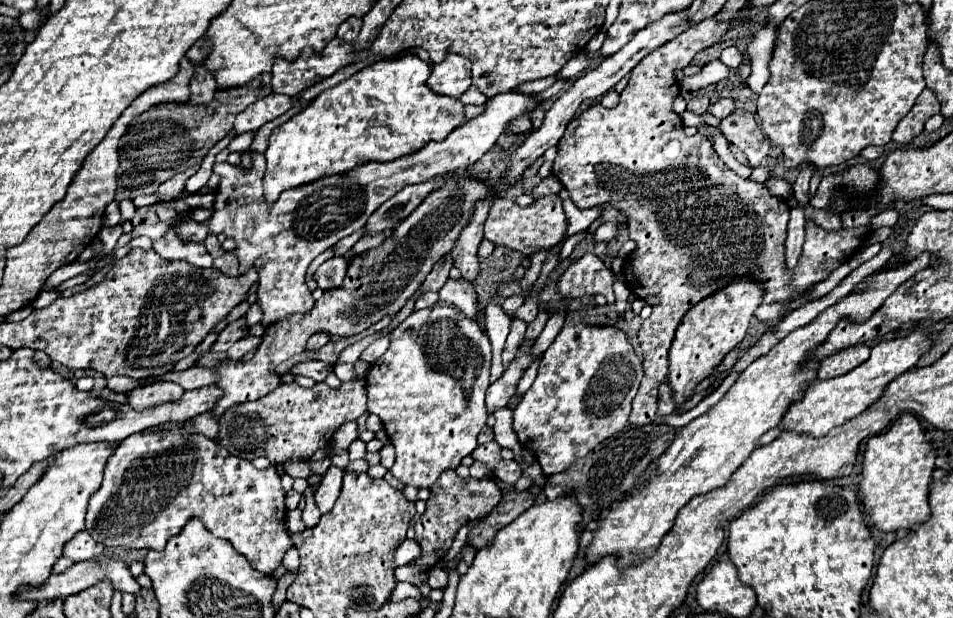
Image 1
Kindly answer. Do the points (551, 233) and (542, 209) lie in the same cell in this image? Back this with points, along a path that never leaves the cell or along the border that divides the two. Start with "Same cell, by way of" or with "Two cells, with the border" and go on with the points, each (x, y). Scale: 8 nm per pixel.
Same cell, by way of (560, 225)

